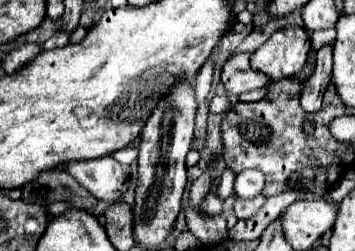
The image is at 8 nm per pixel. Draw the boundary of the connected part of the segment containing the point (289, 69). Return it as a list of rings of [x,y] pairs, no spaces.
[[[285,25],[251,55],[251,67],[271,77],[271,81],[279,81],[297,75],[305,67],[309,51],[309,33],[299,25]]]

